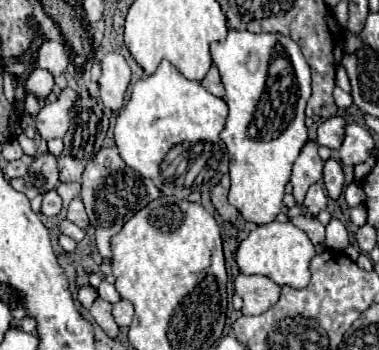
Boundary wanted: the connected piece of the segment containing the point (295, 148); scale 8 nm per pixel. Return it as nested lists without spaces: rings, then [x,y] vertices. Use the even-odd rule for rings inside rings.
[[[230,29],[228,37],[222,43],[212,43],[212,63],[218,67],[226,95],[224,101],[228,103],[228,119],[220,133],[222,141],[228,147],[230,157],[230,195],[228,201],[240,211],[244,221],[248,223],[270,223],[276,219],[276,215],[284,209],[282,197],[284,187],[290,181],[292,165],[302,149],[302,145],[308,139],[308,131],[304,125],[304,107],[310,97],[310,67],[298,47],[290,37],[284,37],[280,33],[248,33],[248,31],[236,31]],[[274,57],[280,57],[280,69],[272,69]]]

